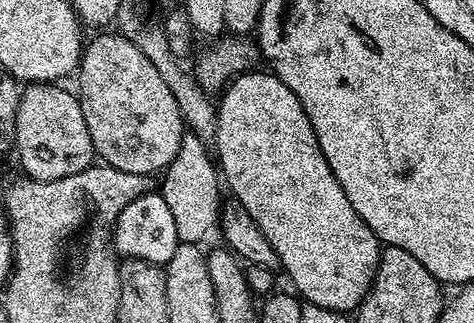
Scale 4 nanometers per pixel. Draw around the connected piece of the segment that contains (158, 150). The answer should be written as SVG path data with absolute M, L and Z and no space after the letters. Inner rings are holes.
M111 32L96 33L99 35L88 46L86 43L82 47L77 67L77 97L81 104L81 112L85 116L85 124L89 128L91 143L95 145L96 155L106 165L121 172L158 175L173 161L185 133L185 123L177 108L177 100L173 100L169 84L161 80L161 72L153 68L149 56L145 56L137 44L124 38L119 32L107 33Z

